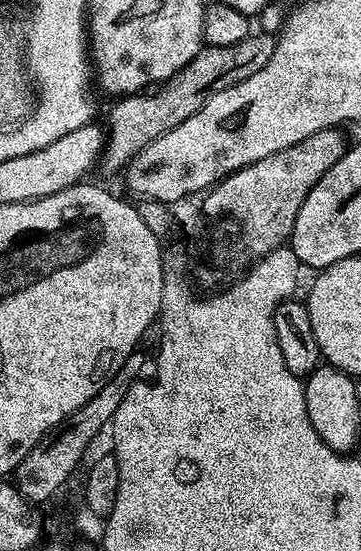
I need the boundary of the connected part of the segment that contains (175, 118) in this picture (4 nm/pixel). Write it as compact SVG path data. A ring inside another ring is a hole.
M254 32L236 44L203 45L202 51L192 61L184 64L180 72L166 79L153 92L119 97L115 101L118 103L110 110L110 130L108 126L108 137L100 153L100 168L102 166L106 174L121 175L130 162L148 144L152 144L152 140L164 136L164 132L176 128L176 124L184 124L184 120L195 114L216 91L240 84L248 80L248 76L260 72L260 68L268 64L274 44L275 39L271 35Z

